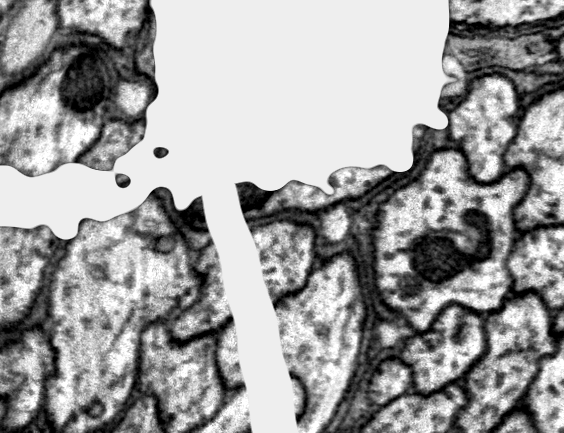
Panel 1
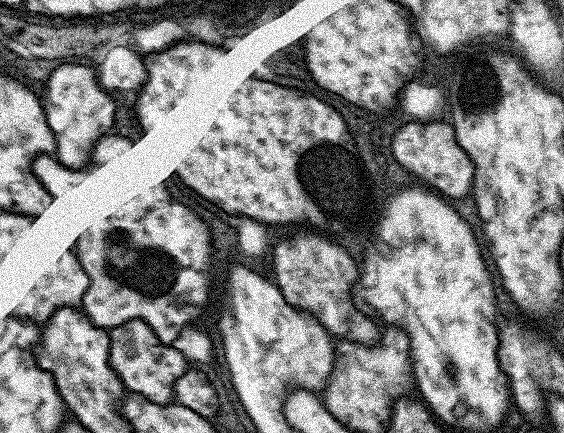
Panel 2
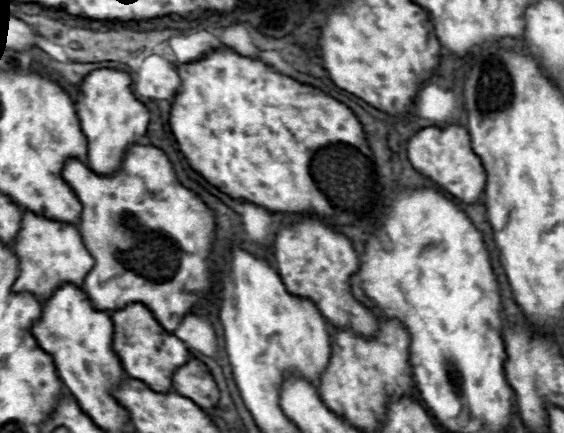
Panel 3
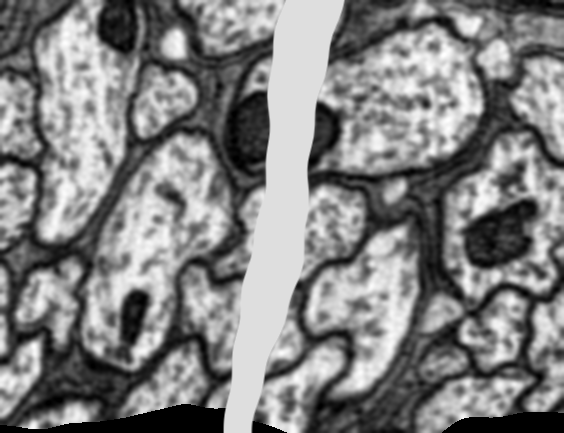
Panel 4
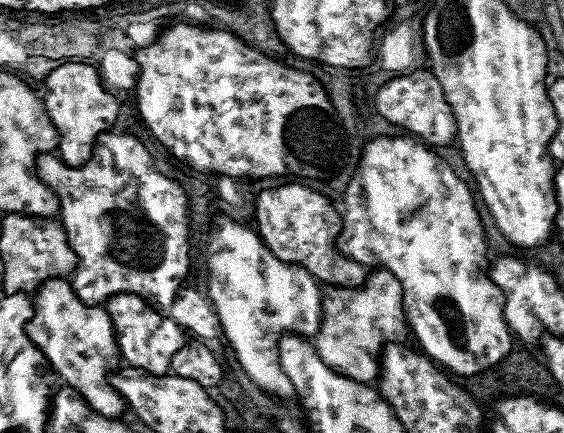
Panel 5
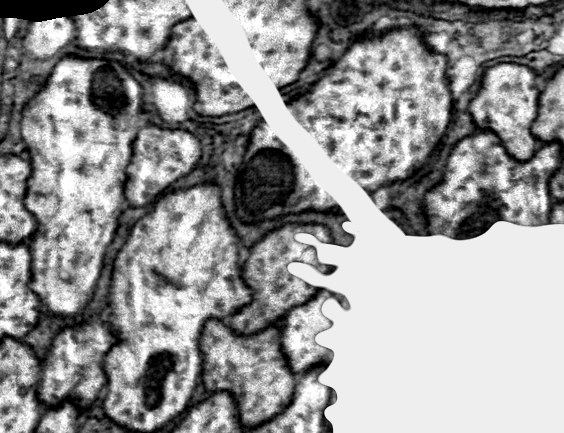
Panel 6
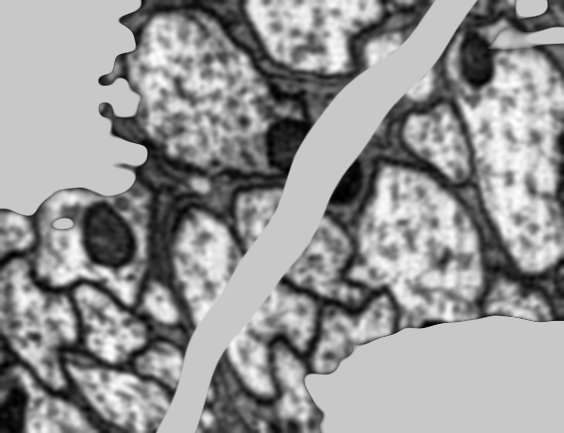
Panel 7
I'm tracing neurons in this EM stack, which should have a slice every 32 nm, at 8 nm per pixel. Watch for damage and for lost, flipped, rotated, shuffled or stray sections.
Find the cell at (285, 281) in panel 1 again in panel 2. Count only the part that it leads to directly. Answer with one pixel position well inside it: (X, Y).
(314, 276)

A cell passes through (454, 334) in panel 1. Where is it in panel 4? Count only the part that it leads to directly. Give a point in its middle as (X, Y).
(494, 336)

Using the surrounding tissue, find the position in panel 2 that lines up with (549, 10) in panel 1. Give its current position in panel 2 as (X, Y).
(19, 2)

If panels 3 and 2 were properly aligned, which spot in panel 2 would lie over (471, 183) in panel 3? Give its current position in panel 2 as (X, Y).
(457, 175)

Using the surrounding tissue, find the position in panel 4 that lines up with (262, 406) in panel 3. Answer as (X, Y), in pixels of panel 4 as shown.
(364, 376)

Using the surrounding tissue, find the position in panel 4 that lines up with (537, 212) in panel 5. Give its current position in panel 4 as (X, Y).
(56, 207)

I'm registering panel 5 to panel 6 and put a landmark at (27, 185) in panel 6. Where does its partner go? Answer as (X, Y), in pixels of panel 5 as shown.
(551, 108)

